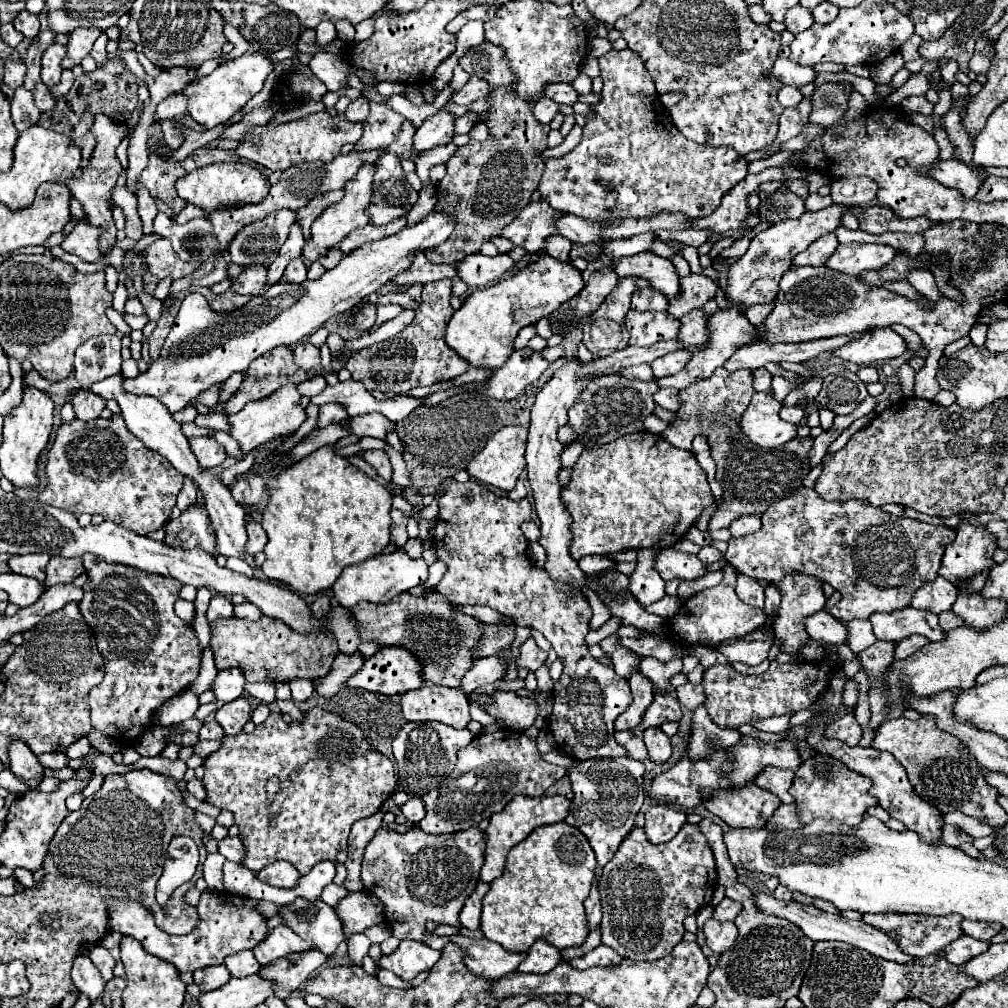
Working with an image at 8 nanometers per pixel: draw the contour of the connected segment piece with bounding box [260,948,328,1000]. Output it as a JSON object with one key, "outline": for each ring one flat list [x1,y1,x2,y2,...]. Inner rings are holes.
{"outline":[[312,948,310,952,292,952,260,970,260,974,276,982,276,996,284,1000,290,992,298,990,308,980,308,976,318,970,326,960,328,956,324,956,324,952,316,948]]}

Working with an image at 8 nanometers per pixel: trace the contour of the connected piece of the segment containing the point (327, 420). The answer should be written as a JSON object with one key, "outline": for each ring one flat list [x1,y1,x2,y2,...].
{"outline":[[324,404,320,406,320,420,318,420,318,428,324,428,332,422,342,422,348,418,348,412,344,412,342,404]]}

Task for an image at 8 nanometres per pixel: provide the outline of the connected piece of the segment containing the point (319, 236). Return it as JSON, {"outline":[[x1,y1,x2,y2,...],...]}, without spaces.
{"outline":[[362,164,358,174,344,184,344,198,338,200,336,204,330,204,318,216,318,220,312,224,312,240,310,240,310,244,304,246,304,258,306,260,314,262,320,254,324,254,330,248,338,246,340,240,346,234,350,234,356,228,364,228,370,222,370,216,366,214,366,210,368,210,368,204,372,202,372,180,374,180,374,174,376,174,376,166,374,164]]}

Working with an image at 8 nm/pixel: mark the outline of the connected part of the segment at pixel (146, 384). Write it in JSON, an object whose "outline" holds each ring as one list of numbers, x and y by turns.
{"outline":[[432,210,428,216,424,216,418,224,414,226,404,226,398,234,382,238,382,240,374,240,368,244,362,244,360,248,352,250,350,254,344,254,342,260,338,262,336,268,324,272,322,278,318,280,304,280,302,284,288,284,288,282,276,282,274,286,268,288,268,292,264,296,256,296,254,300,250,300,244,308,232,310,232,312,212,312,206,298,202,294,186,294,180,310,176,314,176,320,170,328,170,334,162,346,162,356,150,364,150,368,142,374,138,374,136,378,124,378,122,388,126,392,132,394,148,394,158,398,170,412,178,412,182,410,194,396,198,396,200,392,204,392,208,386,216,384,216,382,224,382,230,374,234,372,242,372,248,368,248,364,252,360,256,360,258,356,270,352,276,346,288,346,294,348,302,338,310,336,314,330,318,330,328,318,336,316,336,314,344,314,346,310,350,310,352,306,356,306,362,298,366,298,368,294,376,292,382,284,390,282,394,276,398,276,400,272,408,270,414,262,414,256,418,250,426,250,426,248,434,248,440,246,456,228,456,220,452,220,452,216,448,216,448,212,436,212]]}

